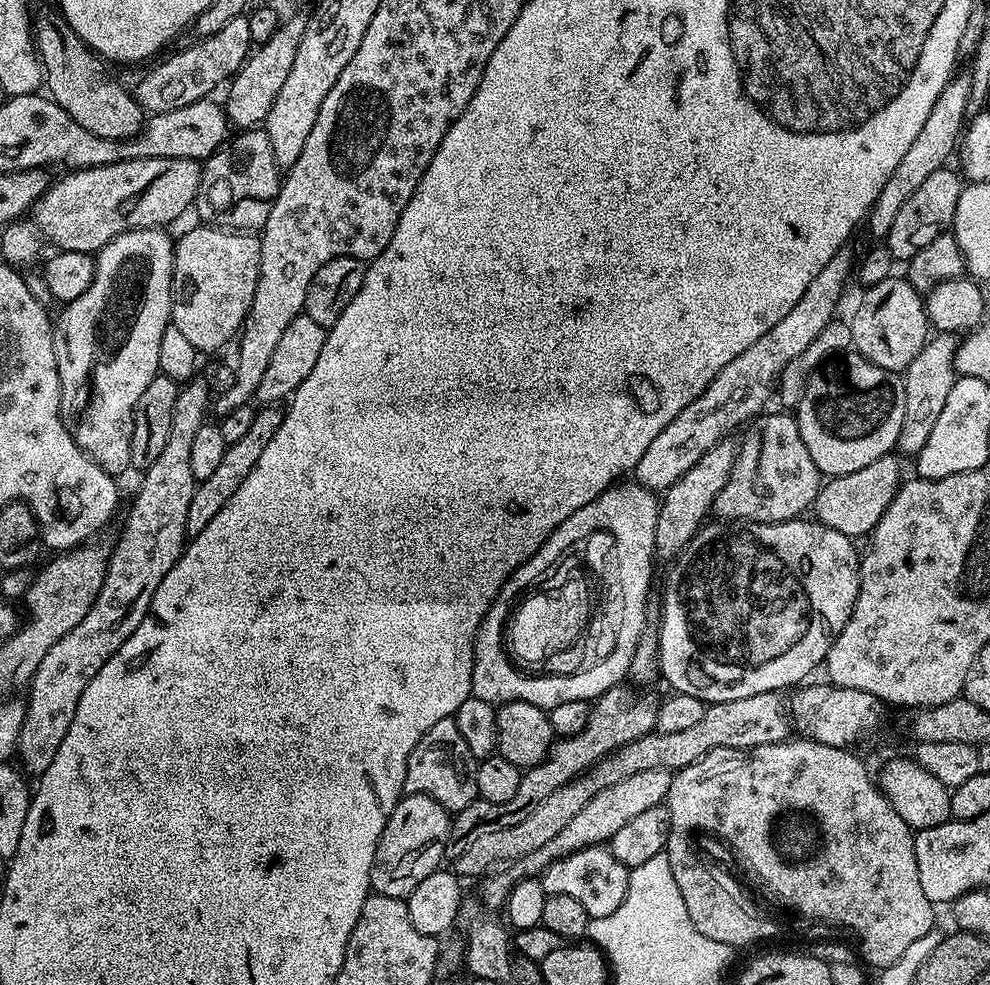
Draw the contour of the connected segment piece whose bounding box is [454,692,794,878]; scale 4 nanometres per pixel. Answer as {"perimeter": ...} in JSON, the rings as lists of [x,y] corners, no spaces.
{"perimeter":[[[763,692],[750,698],[734,698],[730,702],[710,704],[705,707],[699,722],[695,726],[689,726],[687,730],[653,730],[614,750],[609,756],[602,757],[593,768],[587,768],[585,772],[566,782],[566,786],[558,786],[558,790],[547,796],[527,818],[522,818],[522,822],[506,826],[502,830],[490,830],[490,834],[474,838],[474,842],[470,842],[470,846],[466,846],[466,850],[462,850],[462,854],[454,858],[456,875],[461,878],[480,878],[491,873],[497,866],[521,860],[526,854],[546,846],[546,842],[550,842],[550,838],[561,832],[577,816],[578,810],[582,810],[582,806],[586,806],[586,802],[590,802],[590,798],[598,794],[598,790],[606,790],[606,786],[614,786],[641,770],[679,770],[719,748],[753,748],[789,739],[794,732],[794,721],[789,701],[782,697],[780,692]]]}

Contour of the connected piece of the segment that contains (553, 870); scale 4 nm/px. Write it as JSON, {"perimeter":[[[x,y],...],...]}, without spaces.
{"perimeter":[[[594,844],[558,858],[544,869],[539,882],[547,896],[566,894],[586,909],[589,918],[597,920],[606,918],[606,914],[614,914],[614,910],[622,906],[622,898],[626,898],[628,889],[629,871],[626,865],[618,862],[618,858],[614,858],[611,847]]]}

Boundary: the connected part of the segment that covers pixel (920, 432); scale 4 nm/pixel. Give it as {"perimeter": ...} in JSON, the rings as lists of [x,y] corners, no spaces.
{"perimeter":[[[933,335],[918,354],[918,358],[914,358],[914,362],[910,362],[910,366],[902,373],[906,410],[902,418],[902,430],[896,439],[896,448],[904,451],[908,458],[916,457],[922,450],[922,446],[926,446],[934,425],[938,423],[938,417],[942,415],[946,397],[950,395],[950,386],[954,386],[958,375],[956,371],[957,343],[955,335]]]}

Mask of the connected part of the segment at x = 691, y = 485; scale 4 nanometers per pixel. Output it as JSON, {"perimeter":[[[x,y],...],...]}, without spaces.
{"perimeter":[[[735,439],[719,440],[714,447],[706,450],[706,454],[702,454],[702,458],[698,458],[698,462],[694,462],[694,466],[690,466],[690,470],[686,470],[686,474],[682,474],[682,478],[678,478],[678,482],[674,482],[674,486],[662,493],[657,510],[655,548],[655,555],[661,561],[675,560],[682,549],[696,537],[696,533],[704,527],[713,511],[718,494],[730,478],[730,470],[736,461],[737,447]]]}

